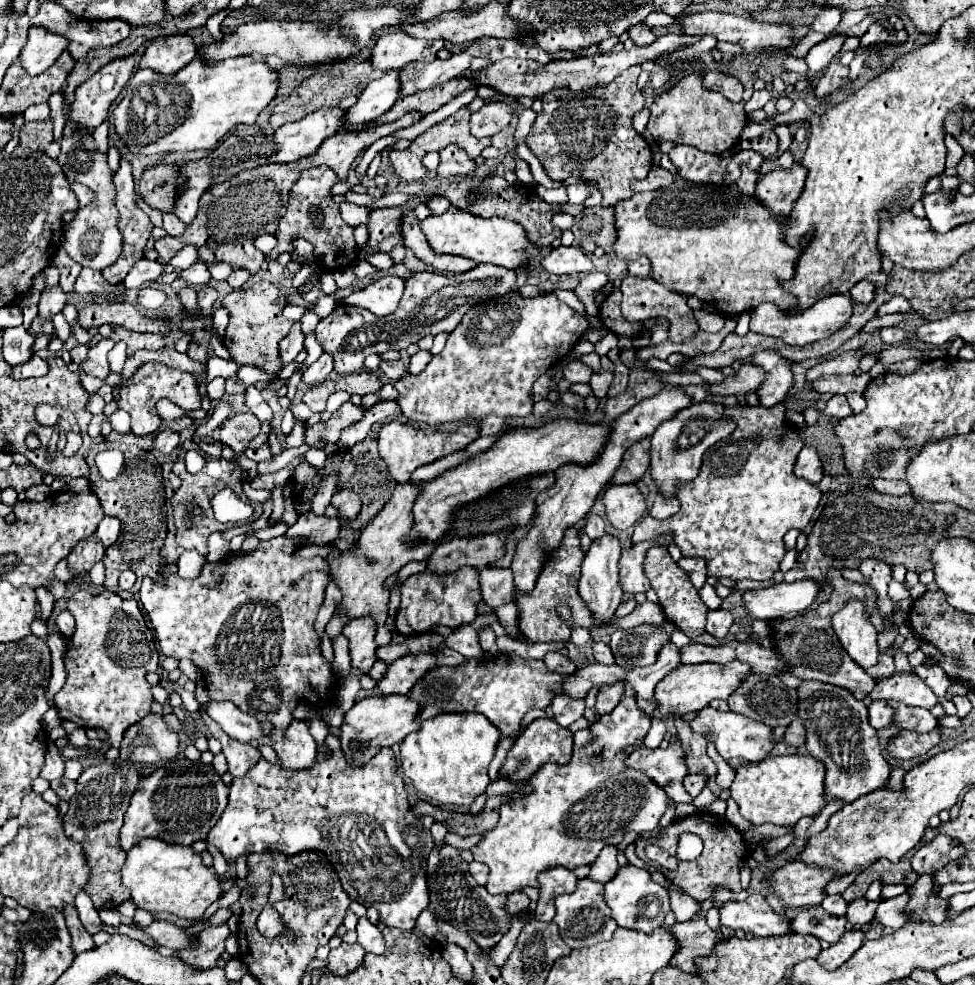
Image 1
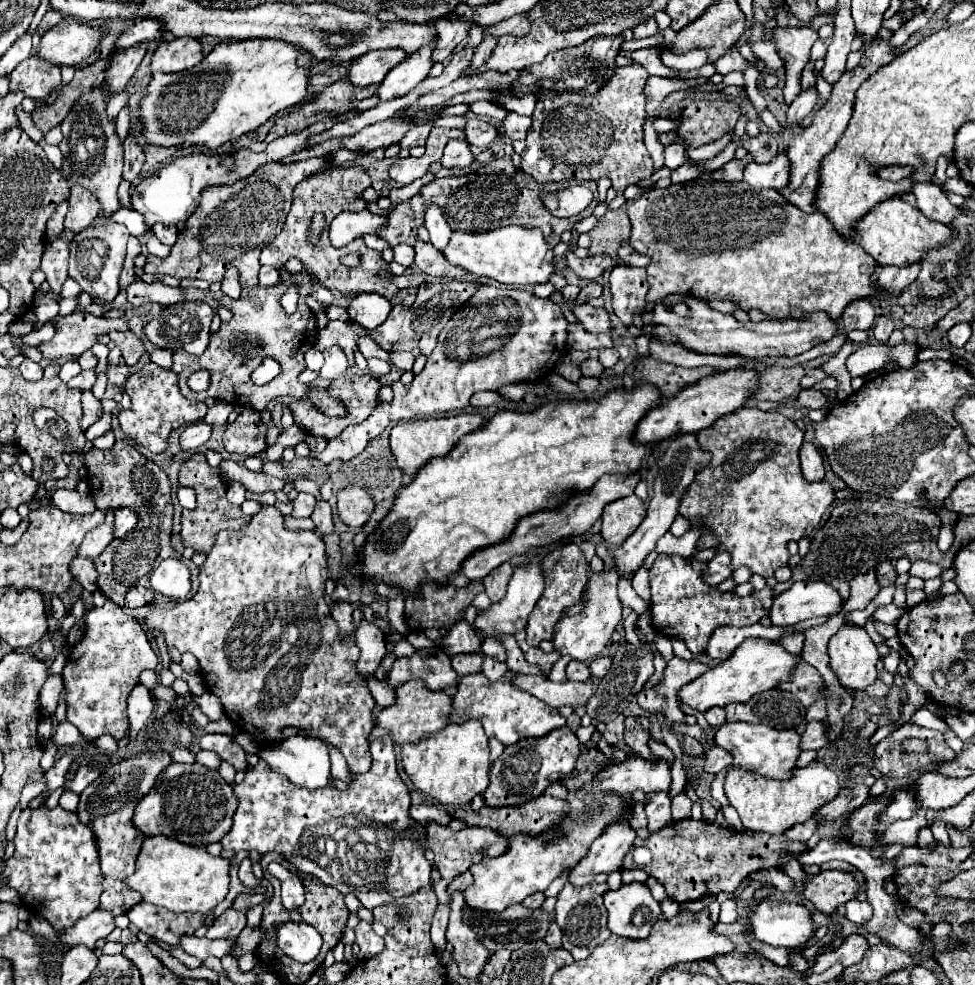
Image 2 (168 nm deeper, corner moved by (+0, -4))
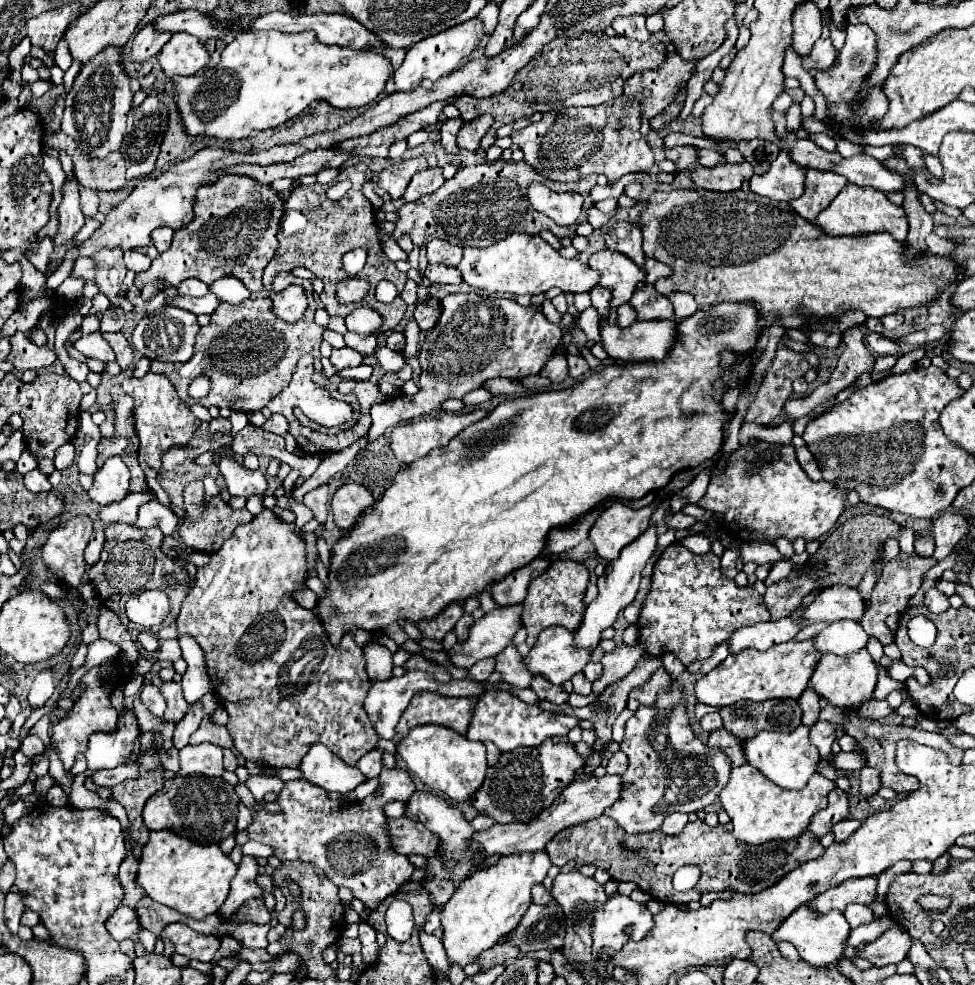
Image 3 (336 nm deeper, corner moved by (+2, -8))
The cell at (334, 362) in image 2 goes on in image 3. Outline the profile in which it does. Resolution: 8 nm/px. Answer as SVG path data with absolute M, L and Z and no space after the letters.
M343 347L343 349L333 349L331 353L331 363L337 367L337 371L343 371L347 367L357 367L363 363L363 355L355 349L349 349L349 347Z

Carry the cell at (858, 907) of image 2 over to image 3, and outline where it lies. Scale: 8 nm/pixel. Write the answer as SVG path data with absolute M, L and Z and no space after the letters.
M849 905L847 909L845 909L845 919L847 919L847 923L855 929L855 927L859 927L859 925L865 925L865 923L871 923L873 919L875 919L875 915L873 915L873 911L871 911L871 907L867 907L867 905Z

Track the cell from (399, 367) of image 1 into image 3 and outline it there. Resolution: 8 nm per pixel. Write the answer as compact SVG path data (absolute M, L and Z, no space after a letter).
M347 331L343 337L345 337L345 345L347 347L357 349L365 357L369 357L375 351L375 345L377 345L377 337L375 335L359 335L359 333Z

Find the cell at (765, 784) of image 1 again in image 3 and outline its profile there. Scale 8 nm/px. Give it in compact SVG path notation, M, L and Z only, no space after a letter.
M745 763L741 767L733 767L729 783L723 787L719 801L733 823L733 835L745 843L765 843L769 839L793 839L799 837L813 815L827 807L827 795L835 789L835 783L825 779L823 775L813 775L805 789L787 791L771 783L759 769Z

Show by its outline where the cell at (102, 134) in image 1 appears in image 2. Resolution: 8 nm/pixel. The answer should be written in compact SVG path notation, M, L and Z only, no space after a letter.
M123 91L123 93L119 93L119 95L115 95L115 97L111 97L107 101L107 117L111 121L115 121L117 119L117 113L127 105L127 97L129 97L129 93Z

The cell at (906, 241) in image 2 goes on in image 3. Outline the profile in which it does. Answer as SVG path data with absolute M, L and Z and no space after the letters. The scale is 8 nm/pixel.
M847 183L843 191L831 201L831 205L821 211L811 223L821 227L827 235L867 235L867 233L877 233L877 231L887 231L891 233L897 241L907 239L907 215L903 207L893 205L885 193L875 191L871 187L857 187L853 183Z

